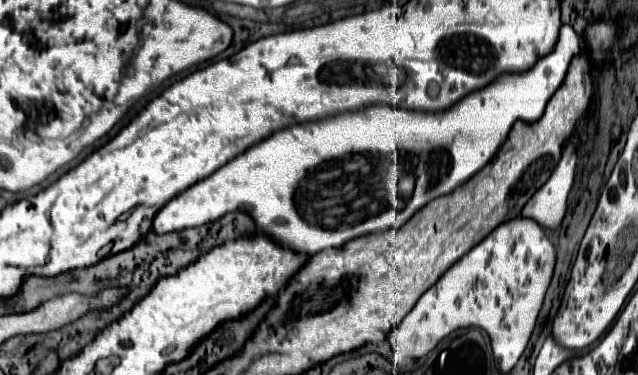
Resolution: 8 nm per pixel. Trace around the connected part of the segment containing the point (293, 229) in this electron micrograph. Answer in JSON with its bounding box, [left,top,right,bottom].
[153,26,581,254]

